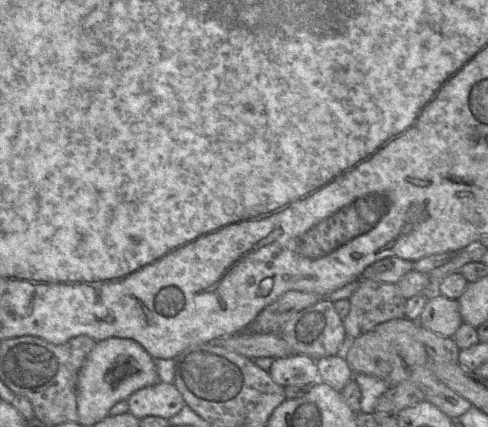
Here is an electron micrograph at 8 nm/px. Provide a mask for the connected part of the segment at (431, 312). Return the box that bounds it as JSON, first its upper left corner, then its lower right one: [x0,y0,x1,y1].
[418,293,463,338]

